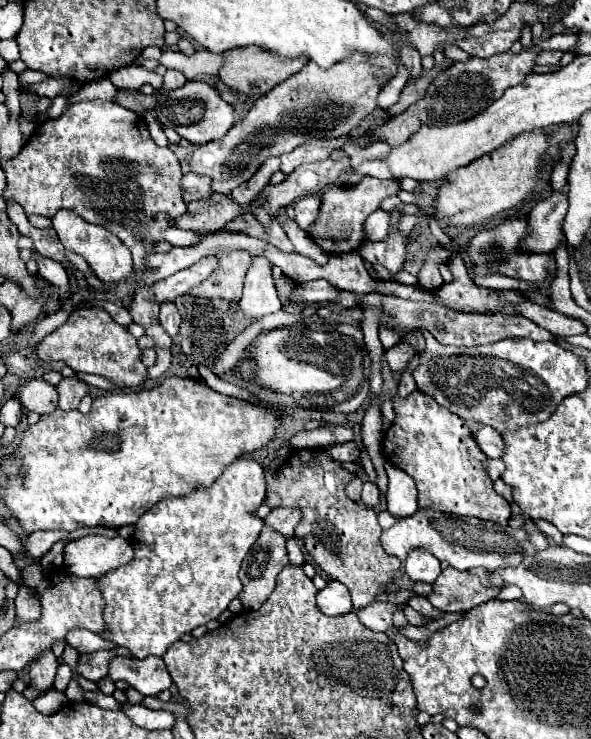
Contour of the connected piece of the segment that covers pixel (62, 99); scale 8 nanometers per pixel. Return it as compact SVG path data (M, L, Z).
M60 94L60 96L52 98L52 104L50 104L50 108L46 110L46 114L48 114L48 118L56 118L56 116L60 116L66 108L68 108L68 98L66 98L64 94Z

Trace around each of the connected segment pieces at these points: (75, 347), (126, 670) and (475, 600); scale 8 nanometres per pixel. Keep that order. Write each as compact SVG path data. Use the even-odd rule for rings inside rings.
M78 308L74 310L66 324L50 332L40 344L38 344L38 358L40 360L62 360L66 362L74 372L86 372L86 374L98 374L104 378L114 380L120 388L136 388L144 384L146 380L146 366L140 362L140 348L136 346L136 338L120 324L116 324L110 314L102 308Z
M150 655L143 660L132 660L114 656L108 662L108 676L116 680L126 680L144 696L158 696L162 690L168 690L172 680L162 658Z
M444 568L438 580L432 584L434 592L428 600L444 612L468 612L478 604L494 600L500 588L484 588L480 582L472 580L468 572L456 568Z

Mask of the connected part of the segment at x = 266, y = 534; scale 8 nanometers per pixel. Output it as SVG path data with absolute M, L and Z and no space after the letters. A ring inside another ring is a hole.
M264 524L258 540L254 542L240 568L244 590L238 598L242 600L244 608L260 608L260 604L264 604L264 600L272 594L272 588L276 586L276 576L280 568L284 568L286 564L288 552L284 536Z

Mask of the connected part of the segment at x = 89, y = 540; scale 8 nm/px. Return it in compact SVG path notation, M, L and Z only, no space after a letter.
M90 534L72 540L64 548L64 566L80 578L98 578L134 558L134 544L128 538Z

